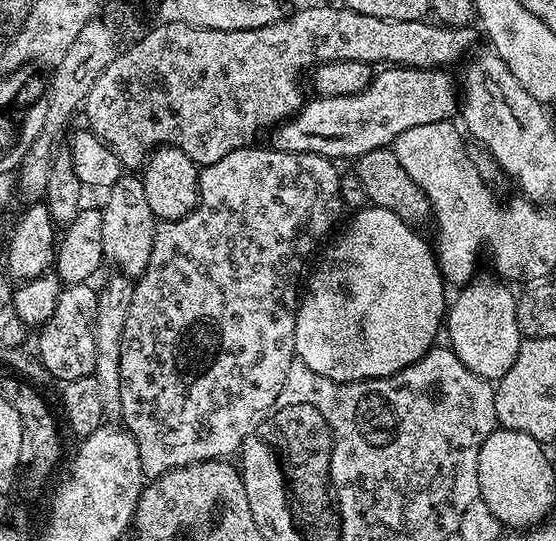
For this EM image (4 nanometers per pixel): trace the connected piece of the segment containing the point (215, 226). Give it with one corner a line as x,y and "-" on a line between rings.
250,145
240,147
231,153
227,153
227,157
219,157
219,161
204,164
204,166
200,168
199,193
201,194
201,198
197,200
197,208
182,219
167,219
158,222
147,269
141,275
136,276
133,284
131,309
127,313
127,325
123,329
123,341
121,342
121,413
119,419
125,430
131,433
131,437
135,437
135,445
139,445
139,461
141,462
141,468
146,477
156,477
176,467
186,467
192,463
202,463
207,459
226,460
228,457
236,456
238,452
240,452
241,446
245,443
245,438
256,431
257,426
261,424
261,420
269,414
271,405
275,405
275,397
279,397
279,389
283,389
283,381
287,381
287,373
291,369
291,365
296,356
295,321
297,320
297,308
299,306
299,288
302,286
303,276
307,271
305,262
308,261
309,254
311,254
313,250
315,250
314,252
318,250
317,242
336,225
337,218
340,217
341,211
343,212
343,204
341,201
342,172
340,170
337,171
338,164
334,162
334,160
323,157
322,155
316,155
315,153
287,153
286,151
274,151
272,146
269,145
265,145
265,147
261,146
262,145

